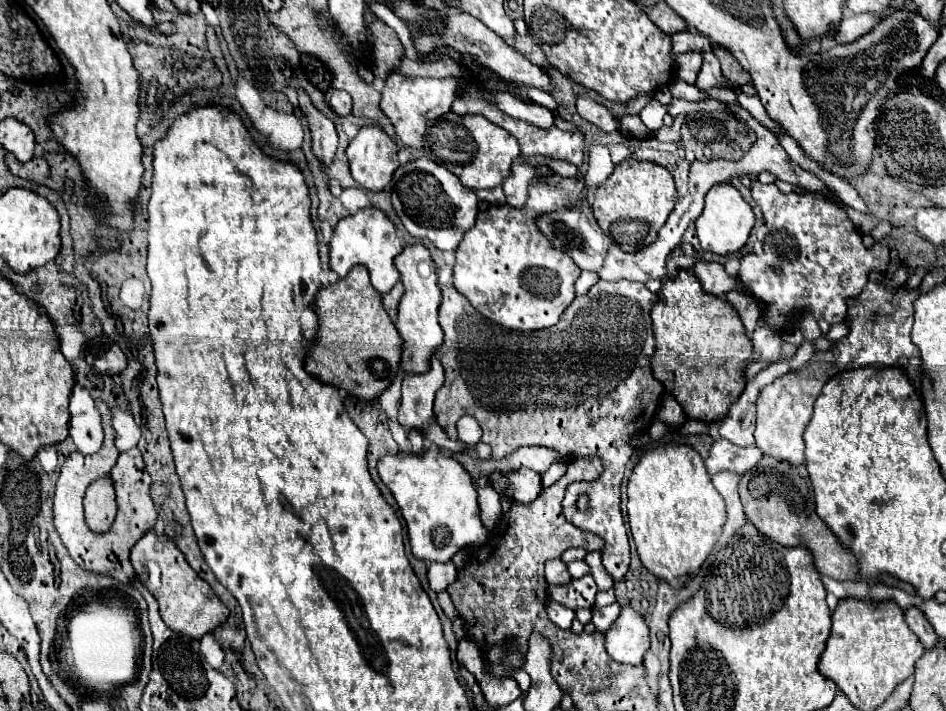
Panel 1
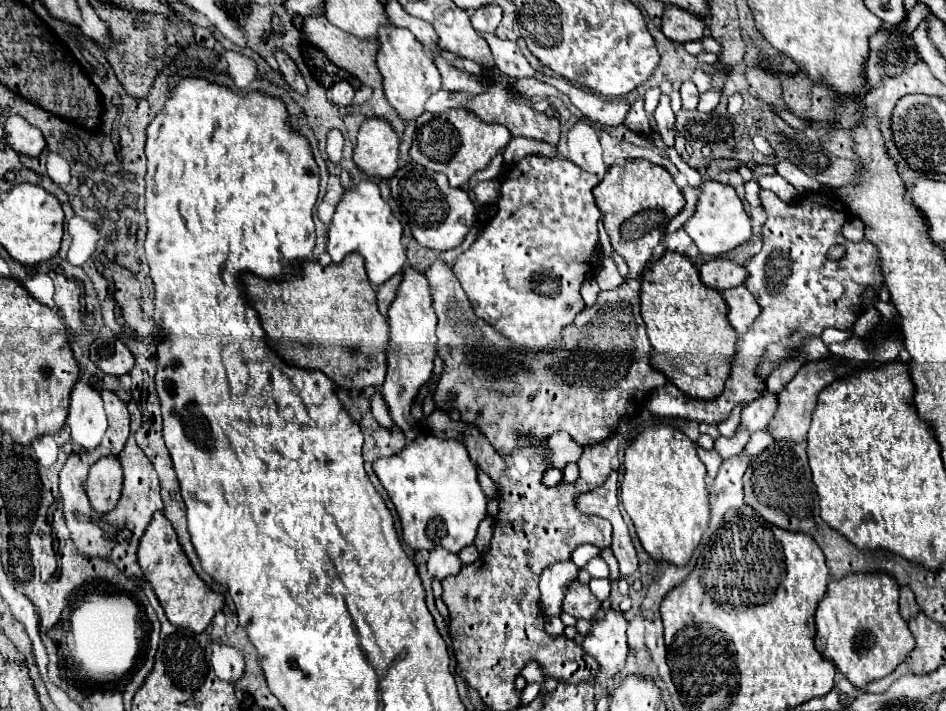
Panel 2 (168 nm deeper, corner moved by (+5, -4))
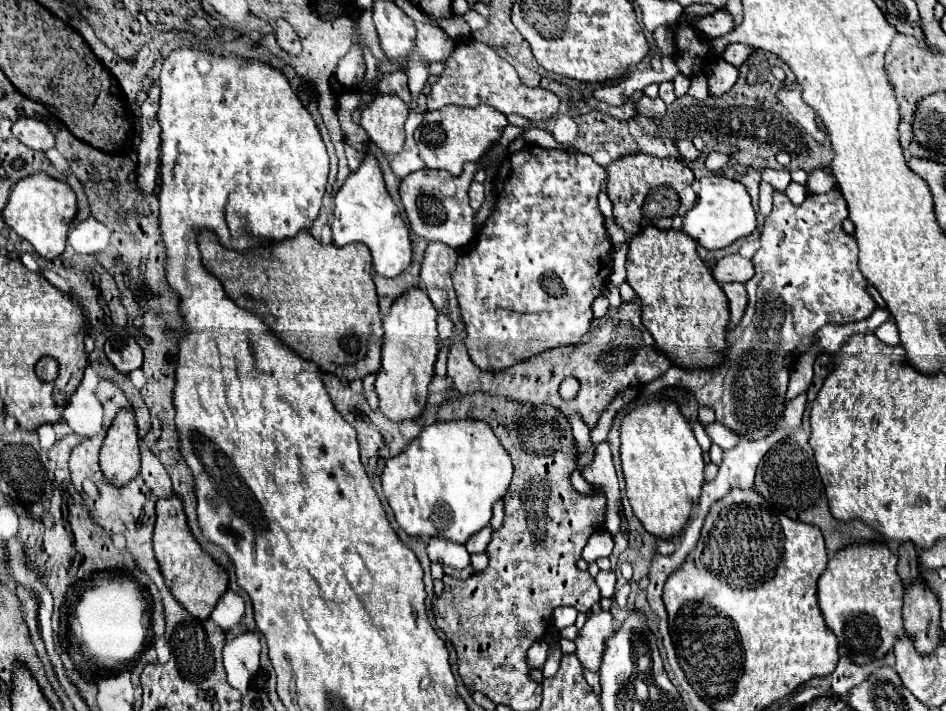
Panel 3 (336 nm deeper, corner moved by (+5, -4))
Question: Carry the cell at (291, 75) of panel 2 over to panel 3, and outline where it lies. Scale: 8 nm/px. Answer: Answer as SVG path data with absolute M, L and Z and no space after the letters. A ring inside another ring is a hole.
M284 19L276 23L276 41L280 49L286 51L288 55L300 55L300 39Z

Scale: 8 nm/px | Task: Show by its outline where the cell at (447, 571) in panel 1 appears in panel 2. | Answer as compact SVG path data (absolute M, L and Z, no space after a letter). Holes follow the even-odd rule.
M432 549L430 551L430 559L428 559L428 571L438 577L444 579L448 575L456 575L462 569L462 561L456 553L448 553L446 549Z

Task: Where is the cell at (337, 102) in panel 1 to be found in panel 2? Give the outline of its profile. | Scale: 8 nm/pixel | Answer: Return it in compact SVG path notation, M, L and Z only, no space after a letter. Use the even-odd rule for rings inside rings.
M338 81L328 89L328 101L336 107L348 107L354 97L354 85L350 81Z

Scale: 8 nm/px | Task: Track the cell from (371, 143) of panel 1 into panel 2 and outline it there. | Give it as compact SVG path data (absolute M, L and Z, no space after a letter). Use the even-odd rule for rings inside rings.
M370 117L360 125L354 163L370 177L392 177L398 169L400 139L382 117Z

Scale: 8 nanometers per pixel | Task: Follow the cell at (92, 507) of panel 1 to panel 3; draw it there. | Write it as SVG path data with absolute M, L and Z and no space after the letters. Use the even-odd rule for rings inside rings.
M120 411L108 429L100 451L100 469L114 487L122 487L138 475L140 453L132 411Z

